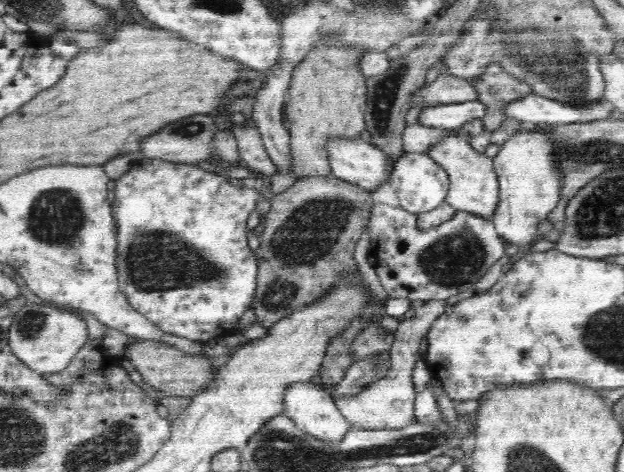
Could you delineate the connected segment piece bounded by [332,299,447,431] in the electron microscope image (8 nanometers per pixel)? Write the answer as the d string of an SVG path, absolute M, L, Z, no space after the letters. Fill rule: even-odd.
M446 299L425 301L422 306L415 309L411 319L401 319L397 330L394 332L394 342L389 350L390 370L384 378L362 388L357 395L334 396L333 402L338 406L339 412L346 418L352 428L378 431L382 429L404 428L416 422L414 415L414 401L417 395L412 381L414 364L418 361L416 354L422 338L430 330L431 324L444 314Z

